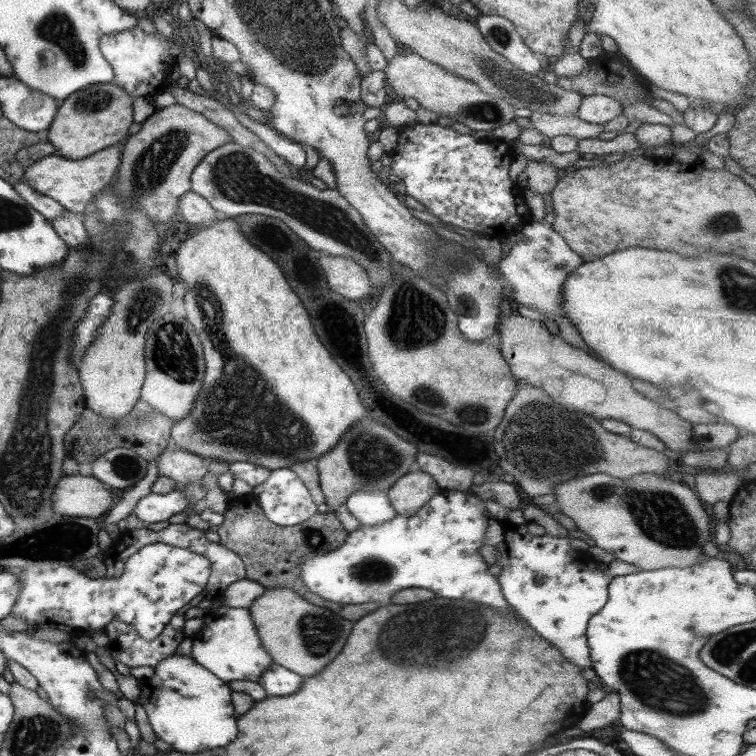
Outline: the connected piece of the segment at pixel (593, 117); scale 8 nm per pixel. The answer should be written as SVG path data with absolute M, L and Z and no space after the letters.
M603 95L583 96L576 116L589 124L605 124L621 114L621 104Z

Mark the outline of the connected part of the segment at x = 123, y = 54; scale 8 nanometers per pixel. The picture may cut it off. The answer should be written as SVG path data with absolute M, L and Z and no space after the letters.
M135 26L131 30L114 32L101 36L98 47L103 58L113 71L112 83L122 88L131 98L143 96L144 98L167 92L169 81L165 76L176 63L167 53L167 48L172 44L171 38L163 37L163 34L143 33Z

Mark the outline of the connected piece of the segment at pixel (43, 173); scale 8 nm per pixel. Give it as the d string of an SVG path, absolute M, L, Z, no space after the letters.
M111 145L77 160L57 154L42 156L31 165L23 165L22 180L39 194L58 202L64 210L81 212L84 209L89 209L89 205L96 198L98 192L102 192L113 181L121 155L120 145Z

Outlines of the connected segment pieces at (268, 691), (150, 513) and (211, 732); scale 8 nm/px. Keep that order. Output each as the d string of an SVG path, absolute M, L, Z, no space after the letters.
M273 661L261 672L257 684L261 686L267 697L291 696L295 692L303 678Z
M177 488L167 494L149 493L147 496L140 498L138 504L135 504L131 513L137 520L145 524L153 524L153 522L163 522L170 516L177 513L183 513L186 503L181 488Z
M174 653L160 660L153 667L152 676L142 680L140 687L139 697L134 703L145 710L153 733L169 744L171 750L193 754L225 746L237 736L232 690L190 656Z

